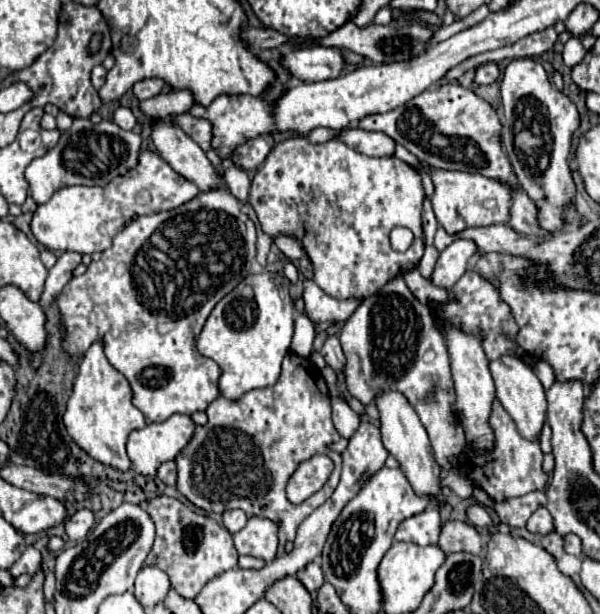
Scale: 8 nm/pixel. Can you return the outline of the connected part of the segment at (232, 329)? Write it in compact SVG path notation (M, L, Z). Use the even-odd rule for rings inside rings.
M262 272L242 280L216 304L198 336L196 348L202 356L212 358L220 366L220 396L238 400L246 392L272 386L278 380L280 364L290 350L292 334L294 308L290 298L290 284L284 280L284 276ZM244 288L252 288L252 294L246 294Z

